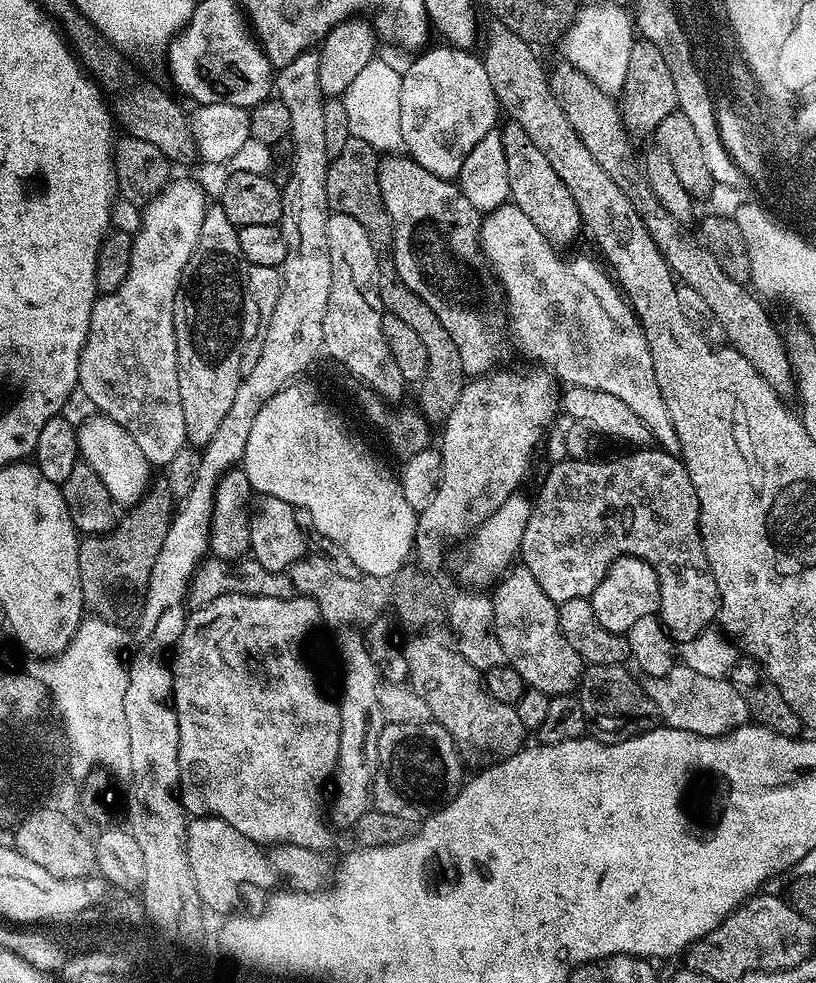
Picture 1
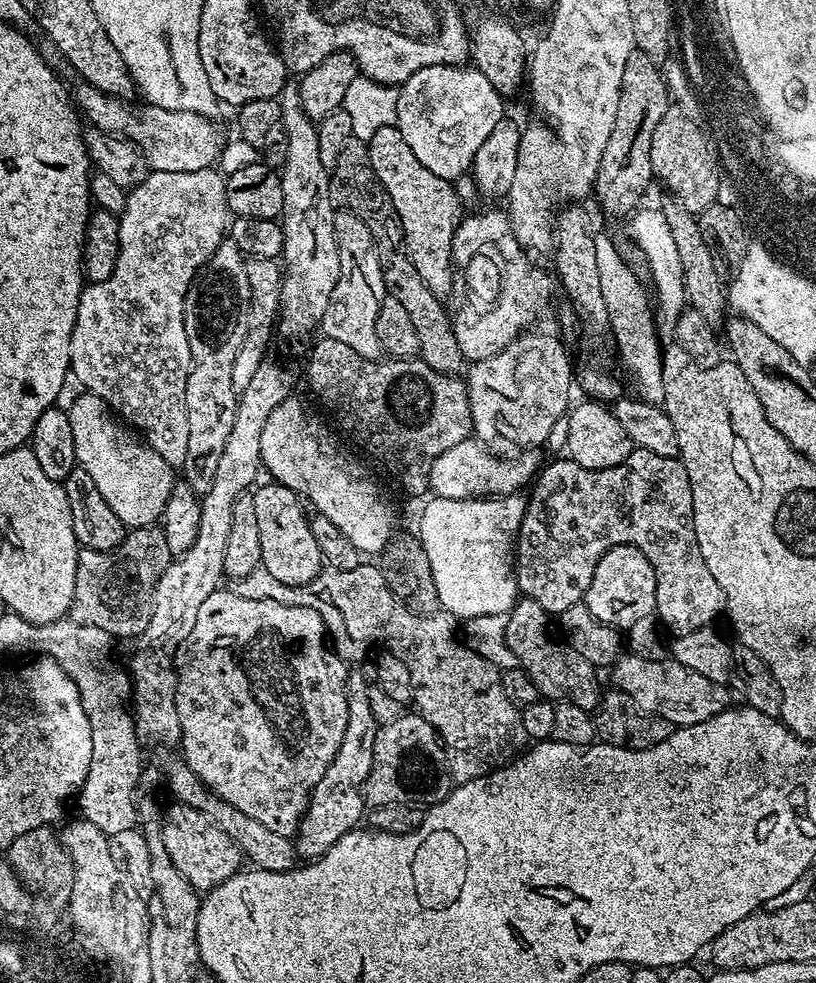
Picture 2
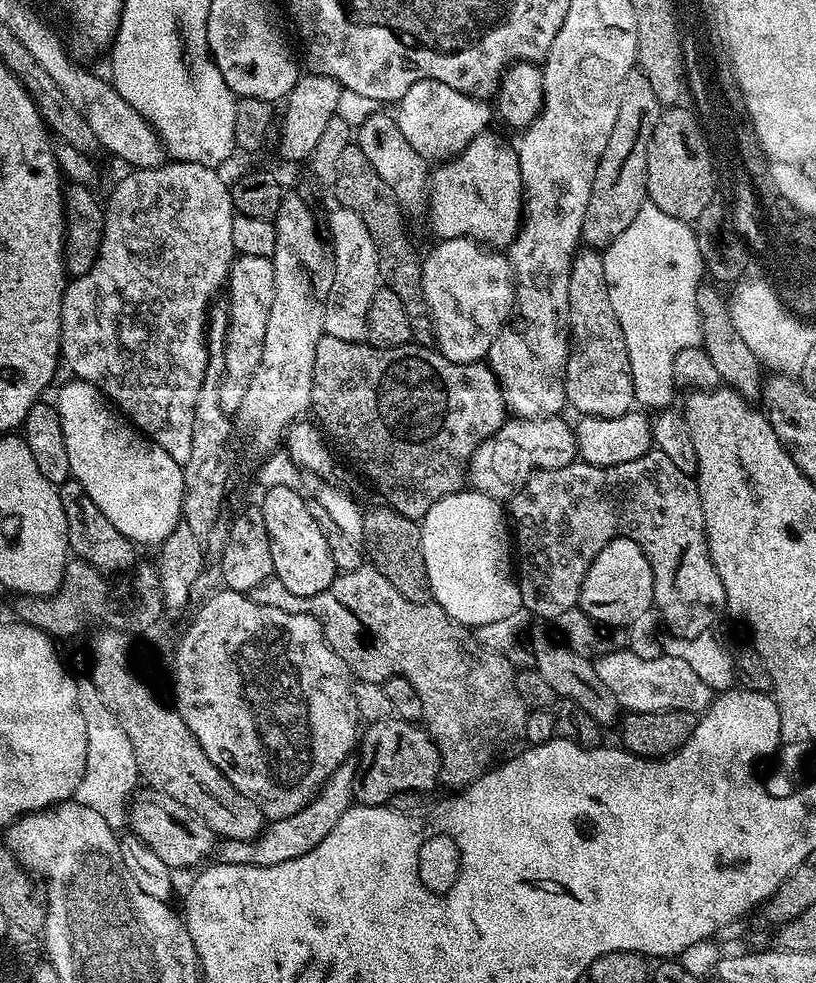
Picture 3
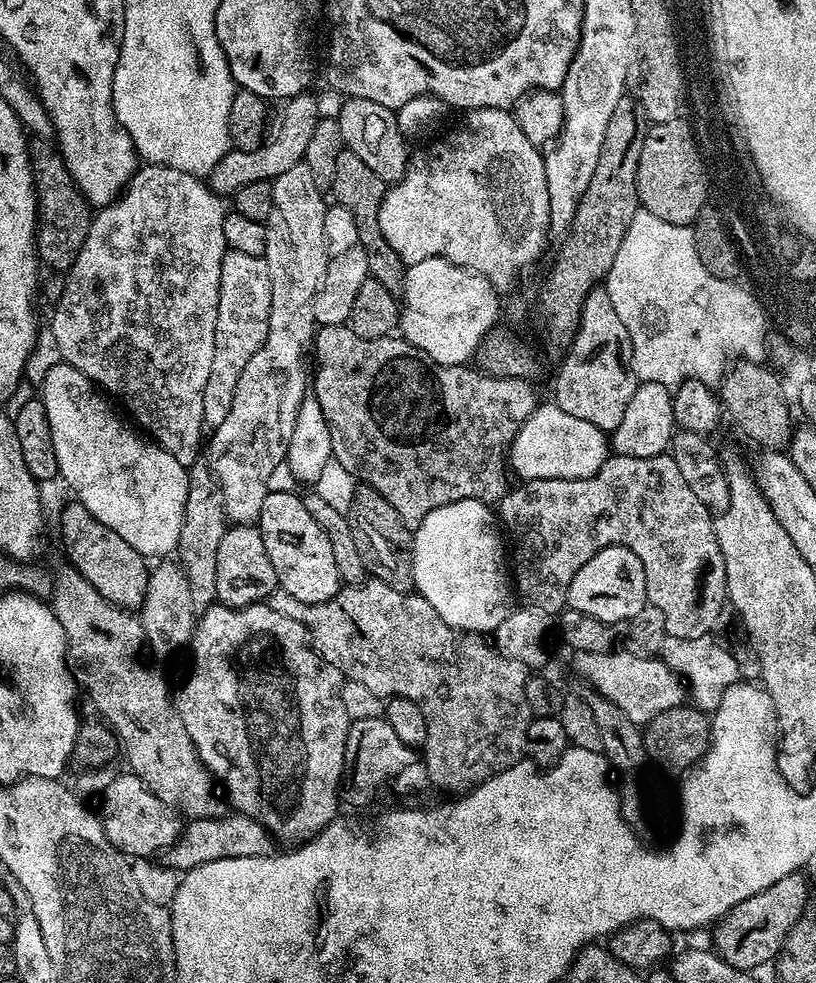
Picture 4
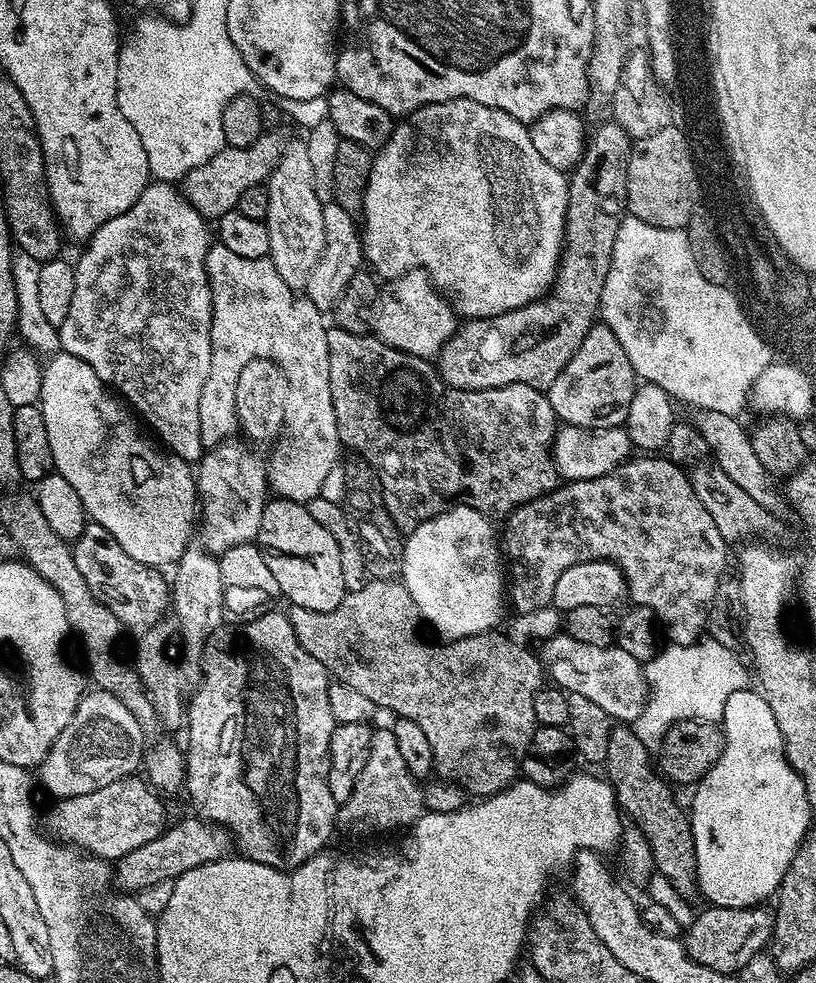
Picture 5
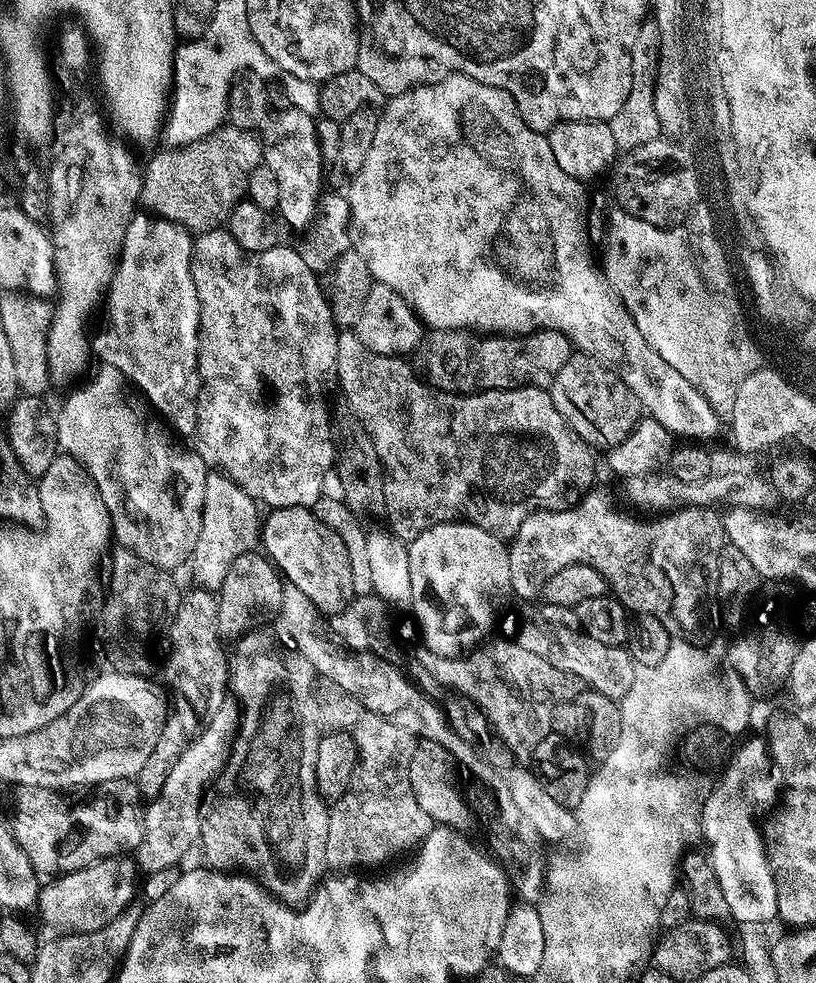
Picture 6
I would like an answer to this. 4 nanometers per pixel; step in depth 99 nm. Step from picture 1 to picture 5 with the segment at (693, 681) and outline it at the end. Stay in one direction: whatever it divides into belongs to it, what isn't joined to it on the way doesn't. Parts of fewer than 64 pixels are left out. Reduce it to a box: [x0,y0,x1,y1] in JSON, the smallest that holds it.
[538,634,648,722]

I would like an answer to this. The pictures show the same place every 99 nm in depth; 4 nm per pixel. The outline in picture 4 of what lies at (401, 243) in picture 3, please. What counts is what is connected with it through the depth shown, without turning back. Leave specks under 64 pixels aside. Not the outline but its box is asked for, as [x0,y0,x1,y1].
[330,147,406,294]

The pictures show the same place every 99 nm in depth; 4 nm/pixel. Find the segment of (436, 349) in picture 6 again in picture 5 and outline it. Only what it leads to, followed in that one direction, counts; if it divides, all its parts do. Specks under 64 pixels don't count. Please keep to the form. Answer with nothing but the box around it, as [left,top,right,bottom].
[434,122,634,390]

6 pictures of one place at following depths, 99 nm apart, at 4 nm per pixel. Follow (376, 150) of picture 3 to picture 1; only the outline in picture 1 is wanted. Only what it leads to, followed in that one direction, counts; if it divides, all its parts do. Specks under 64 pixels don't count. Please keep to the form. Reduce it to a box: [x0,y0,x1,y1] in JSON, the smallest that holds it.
[378,154,510,378]

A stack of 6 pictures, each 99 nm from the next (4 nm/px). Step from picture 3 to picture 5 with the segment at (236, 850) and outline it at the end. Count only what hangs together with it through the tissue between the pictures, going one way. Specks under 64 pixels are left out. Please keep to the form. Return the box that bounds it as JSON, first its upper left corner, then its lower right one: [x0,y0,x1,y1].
[114,814,234,894]

